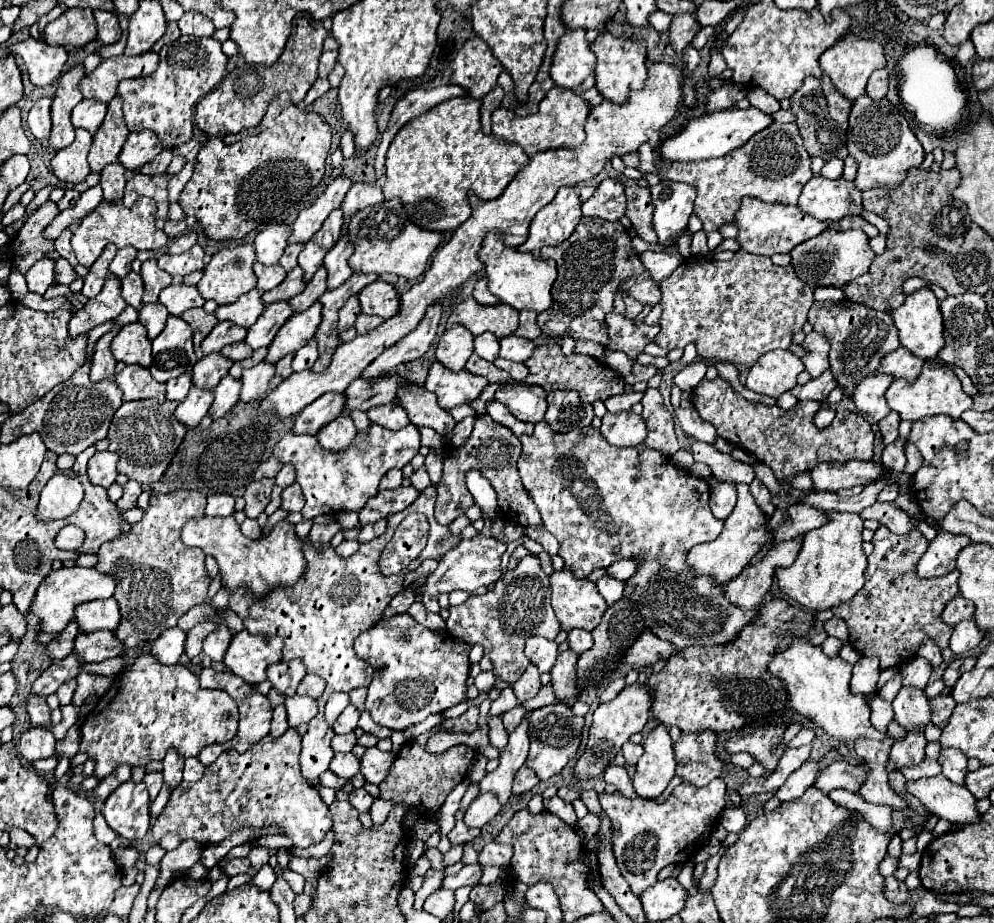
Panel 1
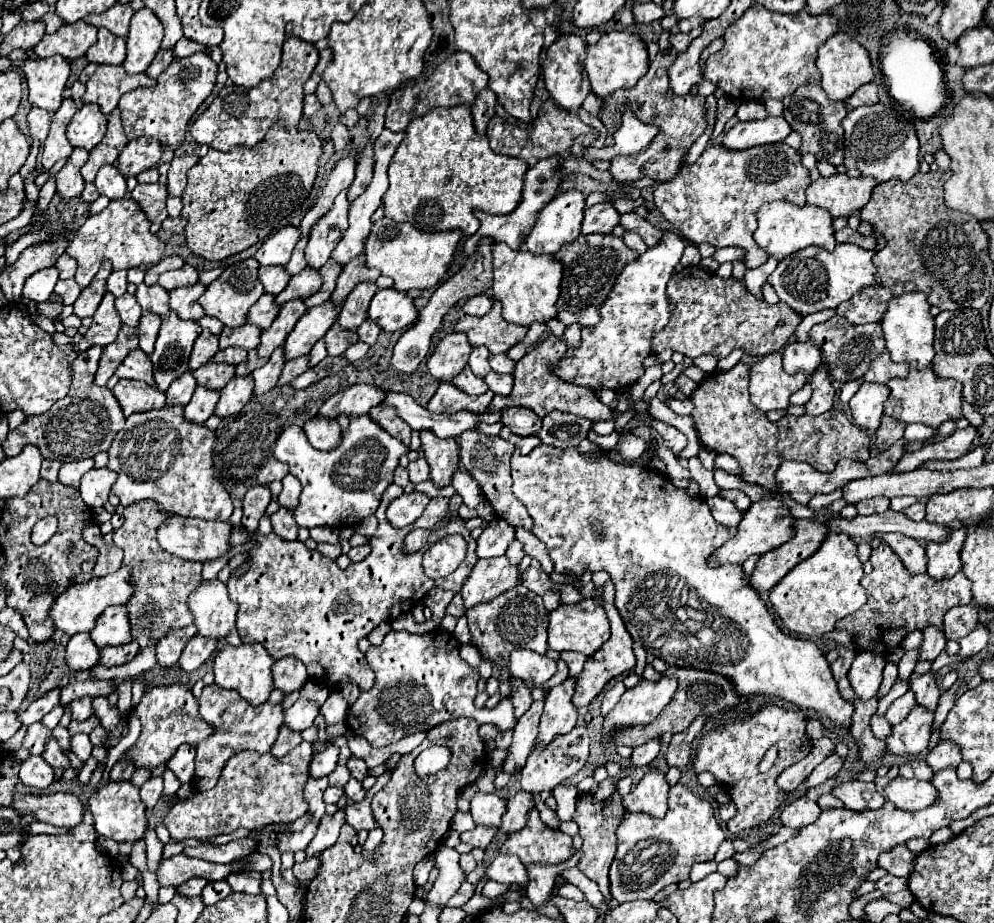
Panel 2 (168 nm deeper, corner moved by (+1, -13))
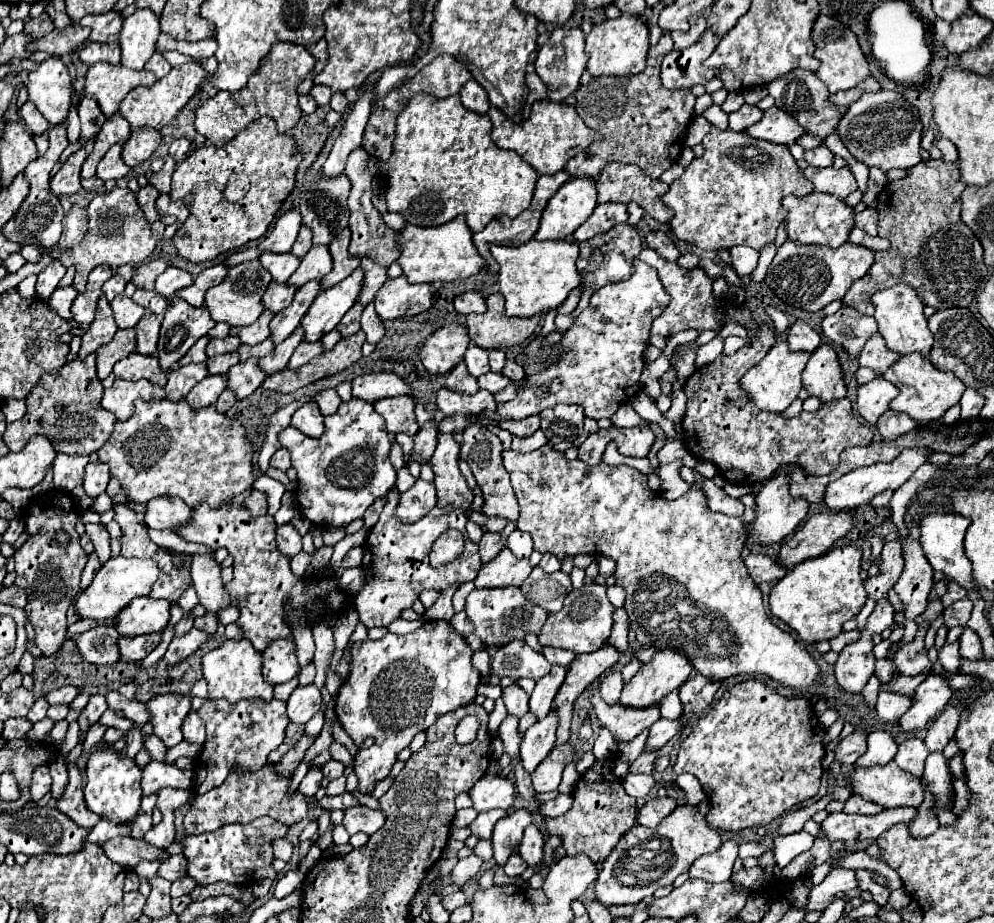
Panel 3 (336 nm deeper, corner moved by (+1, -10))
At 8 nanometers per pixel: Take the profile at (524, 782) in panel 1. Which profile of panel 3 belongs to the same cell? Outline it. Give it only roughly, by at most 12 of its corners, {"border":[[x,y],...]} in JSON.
{"border":[[512,809],[496,823],[492,847],[498,865],[536,823],[530,809]]}

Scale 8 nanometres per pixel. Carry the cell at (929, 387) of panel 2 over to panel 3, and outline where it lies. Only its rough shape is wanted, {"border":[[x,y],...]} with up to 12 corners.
{"border":[[918,355],[884,375],[898,387],[890,409],[914,421],[942,419],[964,383]]}

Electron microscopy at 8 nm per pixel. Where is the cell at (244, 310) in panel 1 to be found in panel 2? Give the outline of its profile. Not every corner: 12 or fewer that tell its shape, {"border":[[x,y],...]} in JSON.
{"border":[[262,294],[250,308],[248,322],[270,328],[278,316],[272,294]]}

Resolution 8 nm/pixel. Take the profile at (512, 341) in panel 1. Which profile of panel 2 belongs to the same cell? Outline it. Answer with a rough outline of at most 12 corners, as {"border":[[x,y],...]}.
{"border":[[506,354],[490,358],[490,366],[498,374],[512,374],[514,362]]}

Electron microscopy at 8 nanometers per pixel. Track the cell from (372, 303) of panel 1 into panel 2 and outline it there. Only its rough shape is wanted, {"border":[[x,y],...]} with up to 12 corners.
{"border":[[386,288],[372,298],[368,318],[396,332],[418,318],[406,292]]}

